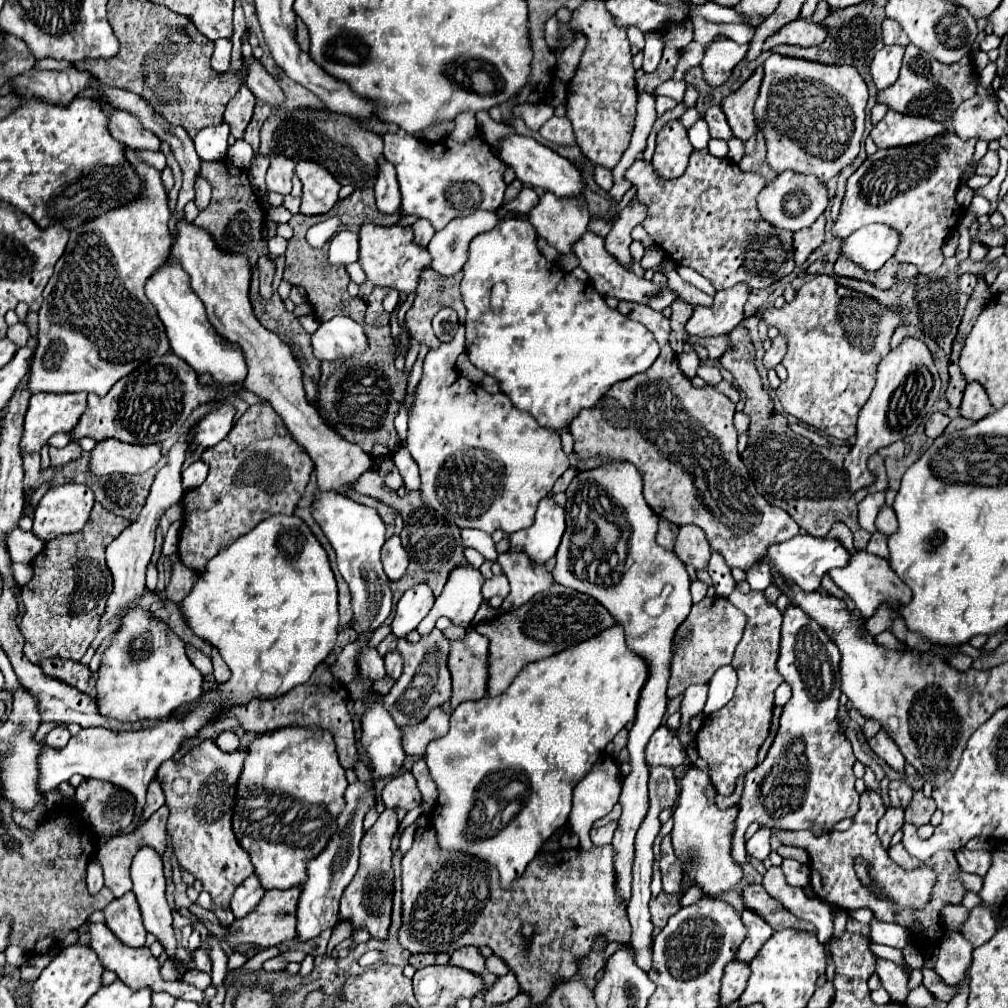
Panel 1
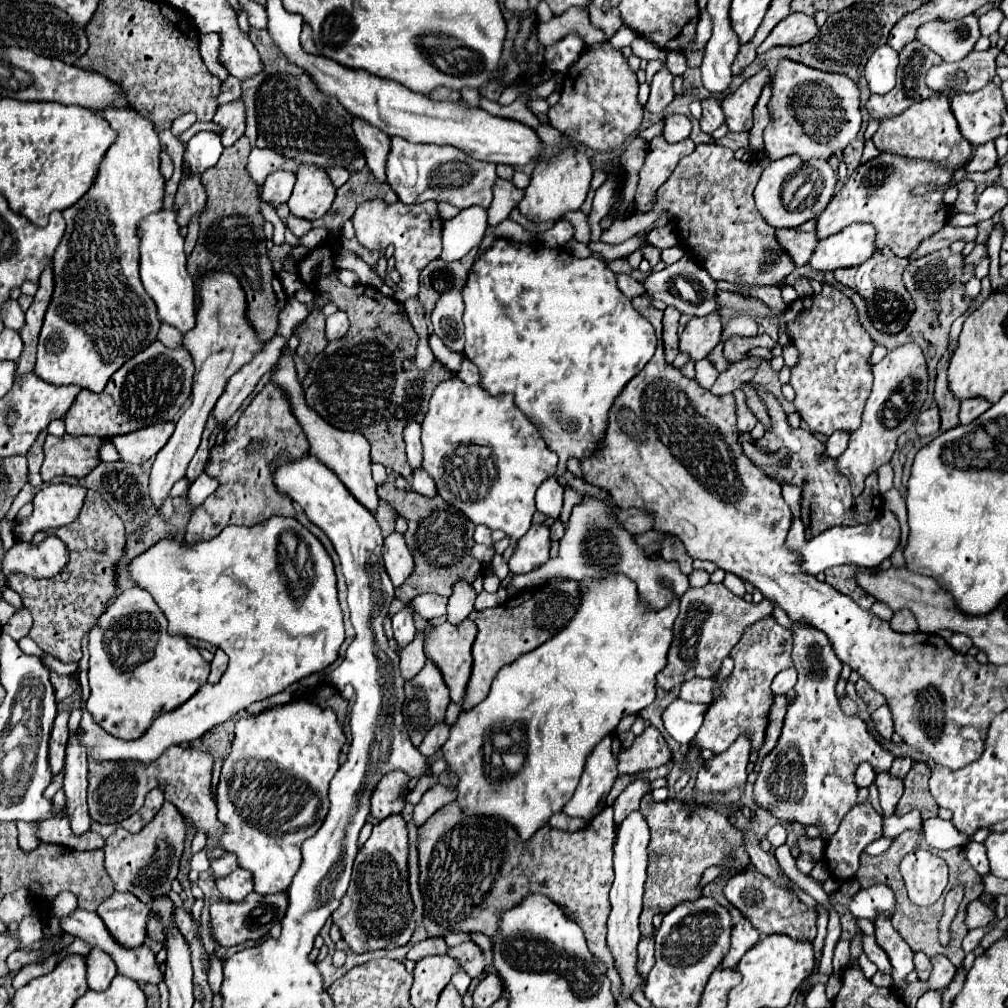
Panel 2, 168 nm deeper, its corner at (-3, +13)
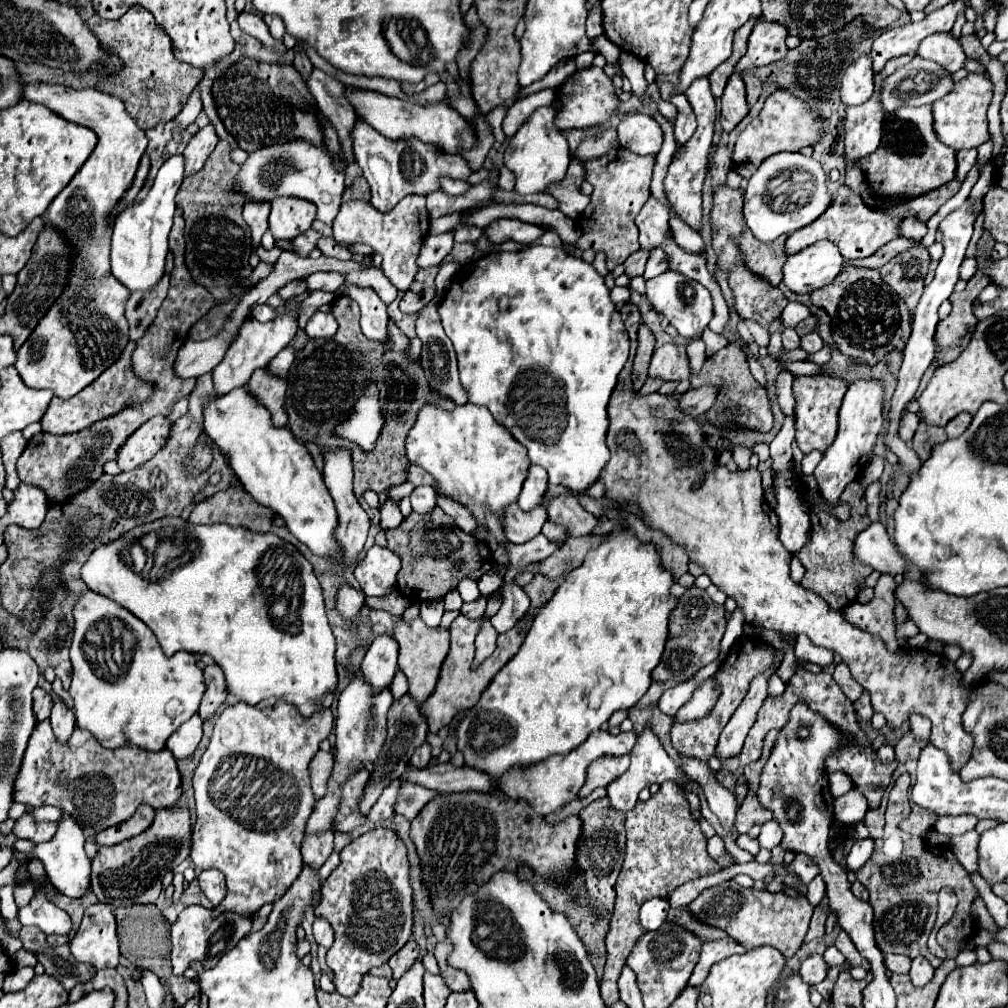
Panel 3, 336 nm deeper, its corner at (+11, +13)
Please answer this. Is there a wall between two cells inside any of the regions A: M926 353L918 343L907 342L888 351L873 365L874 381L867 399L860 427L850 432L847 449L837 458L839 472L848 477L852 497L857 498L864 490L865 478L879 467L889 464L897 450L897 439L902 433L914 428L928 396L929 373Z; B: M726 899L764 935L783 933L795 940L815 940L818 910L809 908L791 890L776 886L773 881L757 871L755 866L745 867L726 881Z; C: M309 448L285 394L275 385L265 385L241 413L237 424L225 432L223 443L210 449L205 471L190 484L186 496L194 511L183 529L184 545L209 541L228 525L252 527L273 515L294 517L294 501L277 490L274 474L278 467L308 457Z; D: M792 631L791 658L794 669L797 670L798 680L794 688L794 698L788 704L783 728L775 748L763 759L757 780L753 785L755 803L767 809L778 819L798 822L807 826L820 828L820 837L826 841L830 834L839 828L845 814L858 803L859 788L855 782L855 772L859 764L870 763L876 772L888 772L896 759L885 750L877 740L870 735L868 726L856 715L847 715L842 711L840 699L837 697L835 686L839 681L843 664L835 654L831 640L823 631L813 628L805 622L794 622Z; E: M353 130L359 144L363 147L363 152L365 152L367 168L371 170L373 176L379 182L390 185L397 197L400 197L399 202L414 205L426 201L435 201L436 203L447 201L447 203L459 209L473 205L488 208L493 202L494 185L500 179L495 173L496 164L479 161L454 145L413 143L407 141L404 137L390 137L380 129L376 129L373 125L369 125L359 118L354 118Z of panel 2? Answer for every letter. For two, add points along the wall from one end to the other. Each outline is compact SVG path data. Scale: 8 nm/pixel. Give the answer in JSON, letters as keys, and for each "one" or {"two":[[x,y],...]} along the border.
{"A":"one","B":"one","C":{"two":[[203,472],[212,476],[216,480],[217,486],[194,509]]},"D":"one","E":{"two":[[390,137],[390,151],[385,165],[386,182]]}}

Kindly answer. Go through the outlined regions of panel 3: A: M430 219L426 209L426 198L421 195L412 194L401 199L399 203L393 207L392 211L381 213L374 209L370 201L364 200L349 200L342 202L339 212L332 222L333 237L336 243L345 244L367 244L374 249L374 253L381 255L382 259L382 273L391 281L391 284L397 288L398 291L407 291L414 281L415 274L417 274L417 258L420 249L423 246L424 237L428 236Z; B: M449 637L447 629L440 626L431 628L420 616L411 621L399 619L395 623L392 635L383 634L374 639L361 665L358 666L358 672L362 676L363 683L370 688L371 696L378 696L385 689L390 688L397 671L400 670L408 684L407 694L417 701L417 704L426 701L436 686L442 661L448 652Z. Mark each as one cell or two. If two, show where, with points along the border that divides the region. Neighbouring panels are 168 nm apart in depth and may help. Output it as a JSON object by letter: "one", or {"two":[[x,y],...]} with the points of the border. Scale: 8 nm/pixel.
{"A":"one","B":{"two":[[391,635],[397,645],[398,669]]}}

